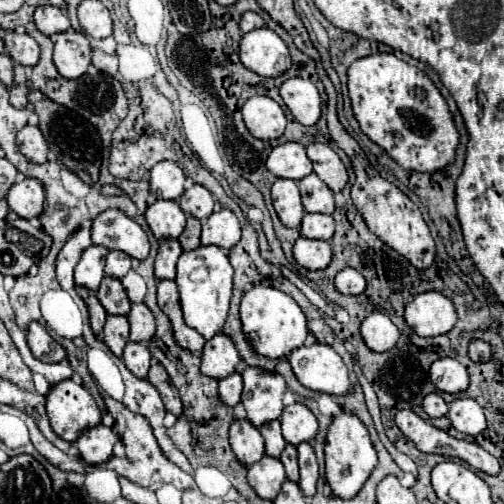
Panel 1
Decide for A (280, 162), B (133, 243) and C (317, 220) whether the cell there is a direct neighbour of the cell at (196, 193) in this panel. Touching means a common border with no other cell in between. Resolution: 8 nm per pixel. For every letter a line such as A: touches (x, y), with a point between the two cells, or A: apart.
A: apart
B: apart
C: apart

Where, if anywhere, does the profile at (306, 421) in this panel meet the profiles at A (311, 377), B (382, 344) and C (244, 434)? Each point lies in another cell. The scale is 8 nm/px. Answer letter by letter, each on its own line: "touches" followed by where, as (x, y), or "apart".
A: apart
B: apart
C: apart

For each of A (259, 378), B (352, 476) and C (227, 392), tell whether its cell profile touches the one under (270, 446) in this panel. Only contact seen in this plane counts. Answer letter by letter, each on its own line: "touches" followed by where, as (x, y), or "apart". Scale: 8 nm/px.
A: touches (267, 422)
B: apart
C: apart

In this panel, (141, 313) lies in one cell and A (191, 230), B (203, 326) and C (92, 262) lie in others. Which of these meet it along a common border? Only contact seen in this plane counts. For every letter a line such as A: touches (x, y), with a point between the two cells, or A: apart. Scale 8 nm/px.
A: apart
B: apart
C: apart

